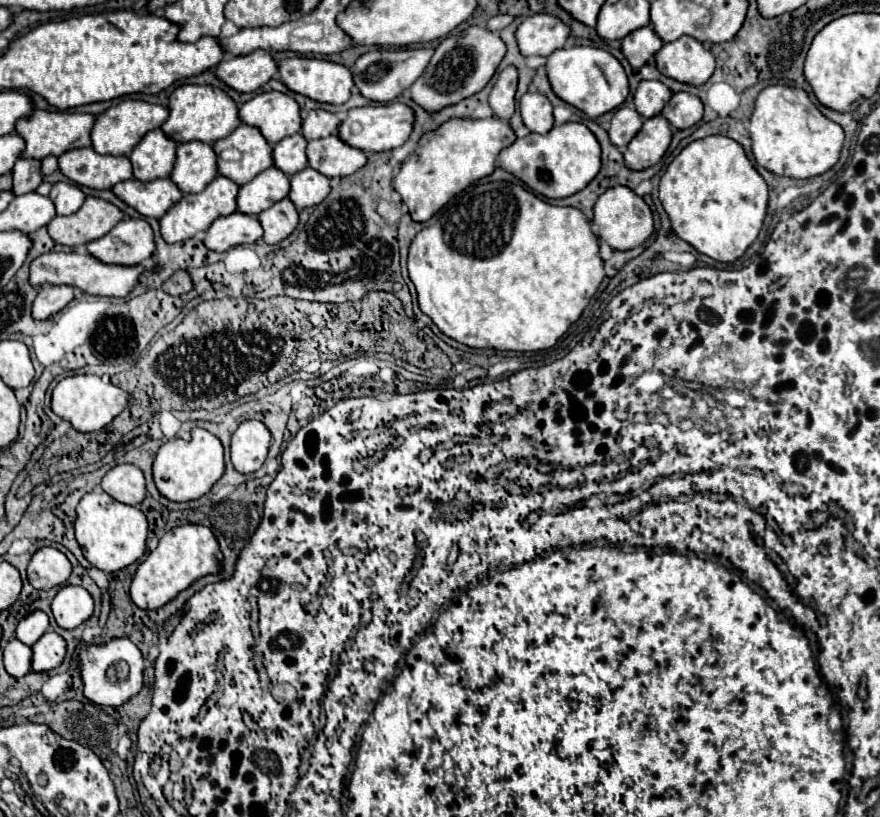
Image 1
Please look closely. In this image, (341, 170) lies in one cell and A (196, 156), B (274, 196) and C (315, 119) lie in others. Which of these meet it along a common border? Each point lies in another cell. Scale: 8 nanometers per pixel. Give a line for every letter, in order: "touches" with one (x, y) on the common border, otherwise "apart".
A: apart
B: apart
C: touches (322, 137)

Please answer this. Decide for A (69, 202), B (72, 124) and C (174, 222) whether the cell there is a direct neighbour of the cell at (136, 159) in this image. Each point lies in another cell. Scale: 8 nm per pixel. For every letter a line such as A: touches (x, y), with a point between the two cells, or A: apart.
A: apart
B: apart
C: apart

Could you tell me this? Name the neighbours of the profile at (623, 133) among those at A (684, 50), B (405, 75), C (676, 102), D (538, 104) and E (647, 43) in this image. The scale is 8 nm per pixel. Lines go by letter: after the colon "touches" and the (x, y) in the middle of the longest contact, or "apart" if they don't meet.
A: apart
B: apart
C: apart
D: apart
E: apart

